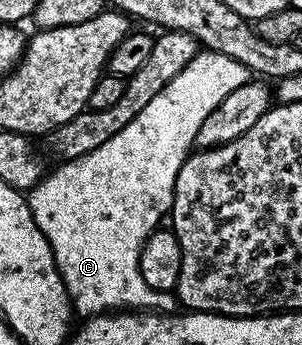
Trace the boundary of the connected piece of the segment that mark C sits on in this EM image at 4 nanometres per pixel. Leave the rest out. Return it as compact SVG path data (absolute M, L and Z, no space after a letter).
M199 51L198 56L192 58L192 62L188 62L188 66L184 66L184 70L180 70L180 74L176 74L176 78L172 78L172 82L168 82L168 86L164 86L164 90L160 90L160 94L156 94L156 98L152 98L152 102L148 102L148 106L144 106L144 110L140 110L140 114L136 114L136 118L132 118L132 122L128 122L128 126L124 126L124 130L120 130L120 134L115 134L113 138L108 138L108 142L104 142L104 146L92 150L92 154L84 154L79 160L68 160L59 163L59 168L51 176L49 173L29 193L28 199L30 209L34 215L34 221L39 230L46 235L46 240L54 252L54 263L58 265L58 271L62 273L62 281L66 291L70 294L72 308L77 315L79 312L82 318L89 318L103 314L114 314L119 310L141 310L159 314L174 314L179 311L180 305L175 293L152 290L152 286L148 286L148 282L144 282L144 278L138 269L144 242L161 225L158 223L167 219L170 207L174 201L176 174L180 174L180 166L185 162L188 155L188 148L185 148L182 144L177 144L174 139L177 138L179 132L180 135L186 136L187 141L192 142L196 138L196 130L200 130L200 122L204 122L204 118L208 118L208 114L212 114L212 110L216 110L216 106L220 106L220 102L224 102L224 98L228 98L228 94L232 94L232 90L236 90L238 86L244 86L250 79L252 79L251 72L240 62L236 62L236 58L228 58L219 52Z

